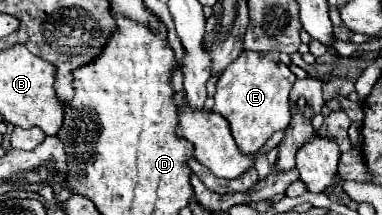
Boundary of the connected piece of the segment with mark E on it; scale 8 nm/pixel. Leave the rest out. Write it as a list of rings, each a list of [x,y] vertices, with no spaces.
[[[244,50],[226,72],[222,72],[216,82],[214,94],[214,112],[224,116],[230,124],[232,136],[242,150],[242,154],[254,154],[260,150],[266,140],[278,132],[286,130],[290,124],[290,100],[288,94],[292,90],[296,76],[290,72],[286,64],[278,60],[278,54],[260,54]]]

